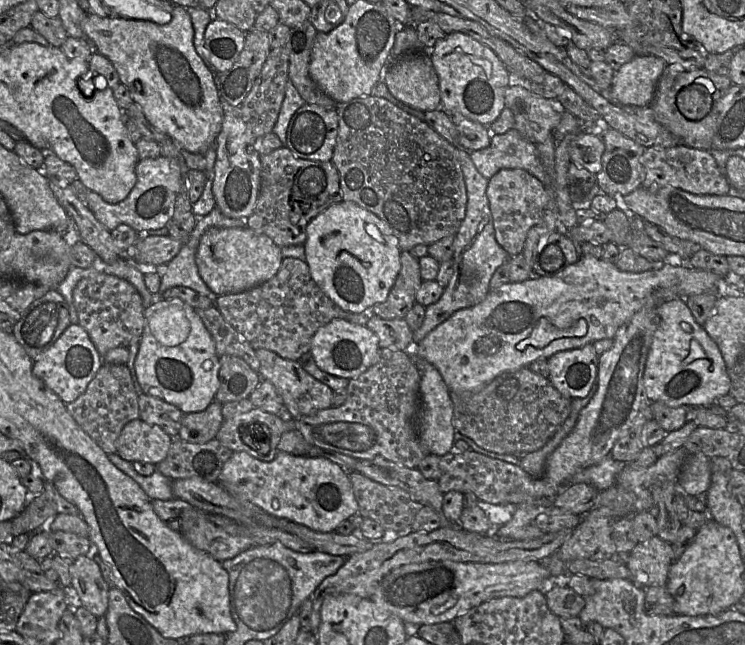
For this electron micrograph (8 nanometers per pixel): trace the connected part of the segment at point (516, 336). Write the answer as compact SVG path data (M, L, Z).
M582 254L579 260L555 276L509 282L490 290L479 304L455 312L418 344L415 354L433 365L449 392L481 389L500 374L528 367L537 359L548 359L557 352L583 347L601 339L613 339L618 328L644 305L659 306L665 301L716 290L723 277L699 268L666 263L644 272L627 272L603 258Z

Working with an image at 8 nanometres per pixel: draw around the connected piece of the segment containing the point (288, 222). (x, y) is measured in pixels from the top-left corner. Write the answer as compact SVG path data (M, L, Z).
M287 147L261 155L259 196L247 226L268 236L278 247L304 245L309 222L333 204L343 201L340 176L332 161L296 157Z

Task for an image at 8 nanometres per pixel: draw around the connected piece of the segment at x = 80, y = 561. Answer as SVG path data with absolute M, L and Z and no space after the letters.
M85 555L77 557L70 566L70 577L78 605L96 617L105 616L110 587L103 579L97 563Z

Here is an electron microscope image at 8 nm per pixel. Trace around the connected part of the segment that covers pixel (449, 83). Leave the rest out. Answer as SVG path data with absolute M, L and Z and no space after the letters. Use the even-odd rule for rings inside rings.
M459 32L448 33L444 38L437 40L429 49L429 55L439 78L442 109L448 114L461 114L489 129L489 125L499 117L501 111L506 107L504 93L509 86L510 72L498 55L490 47Z

